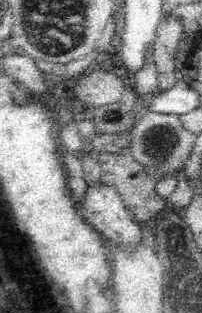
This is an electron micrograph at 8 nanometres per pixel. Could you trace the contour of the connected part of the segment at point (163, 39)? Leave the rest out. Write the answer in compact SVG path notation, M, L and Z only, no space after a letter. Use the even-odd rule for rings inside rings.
M160 17L160 24L156 28L156 40L154 40L153 61L158 72L158 93L167 92L176 84L176 74L174 59L174 49L181 37L182 26L176 20L176 17L166 19Z

